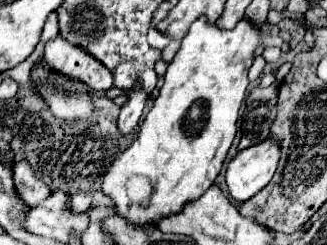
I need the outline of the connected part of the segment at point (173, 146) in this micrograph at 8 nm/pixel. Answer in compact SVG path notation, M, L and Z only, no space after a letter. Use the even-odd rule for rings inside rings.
M199 17L189 27L165 73L159 97L139 127L137 139L103 177L101 189L113 199L119 215L131 223L155 223L159 217L177 213L187 201L201 197L213 185L237 131L237 113L249 85L247 71L253 65L261 37L263 31L247 17L233 29L221 29L209 23L207 17ZM143 177L151 179L151 195L145 205L139 199L129 199L133 179Z

